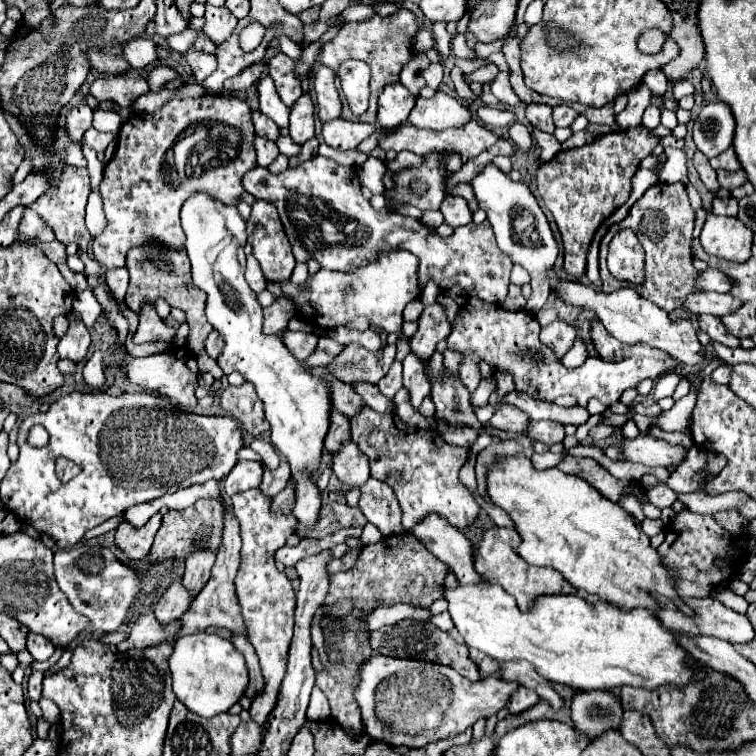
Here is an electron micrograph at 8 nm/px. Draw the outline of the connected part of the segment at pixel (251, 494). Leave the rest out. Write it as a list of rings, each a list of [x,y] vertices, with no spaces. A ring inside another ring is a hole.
[[[250,489],[238,495],[232,495],[234,515],[240,521],[240,535],[242,535],[242,559],[234,579],[236,593],[242,605],[242,617],[246,619],[250,643],[256,649],[260,659],[260,669],[266,679],[266,687],[262,695],[252,701],[250,713],[254,721],[264,729],[266,717],[272,711],[282,677],[286,673],[286,659],[288,659],[288,645],[292,639],[294,627],[294,605],[296,595],[290,579],[286,573],[280,573],[274,563],[274,551],[286,543],[286,539],[296,529],[296,519],[292,513],[280,513],[272,509],[272,497],[262,495],[258,489]]]

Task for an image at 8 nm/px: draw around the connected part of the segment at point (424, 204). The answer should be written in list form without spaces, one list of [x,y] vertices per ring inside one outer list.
[[[430,153],[424,157],[422,167],[410,167],[408,171],[402,169],[394,175],[396,189],[388,191],[386,197],[416,205],[418,209],[438,209],[444,193],[444,181],[446,171],[458,171],[462,167],[462,161],[456,153],[446,157],[446,161],[440,161],[440,153]]]

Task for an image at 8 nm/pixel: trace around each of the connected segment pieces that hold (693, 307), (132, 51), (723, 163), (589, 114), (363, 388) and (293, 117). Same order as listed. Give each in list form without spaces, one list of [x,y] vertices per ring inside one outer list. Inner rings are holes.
[[[694,291],[694,295],[686,297],[684,311],[692,313],[710,313],[710,315],[728,315],[730,311],[736,311],[740,307],[740,301],[734,299],[728,293],[706,293],[706,291]]]
[[[136,37],[130,43],[124,43],[120,47],[120,55],[132,69],[150,69],[158,59],[154,51],[154,41],[144,37]]]
[[[732,147],[726,149],[722,155],[710,159],[710,165],[714,169],[726,169],[726,171],[738,171],[740,169],[740,161],[738,161],[738,157],[736,157],[736,153],[734,153]]]
[[[576,103],[574,107],[576,107],[576,111],[578,111],[580,115],[584,115],[590,123],[608,125],[612,131],[620,131],[620,127],[618,127],[618,123],[616,123],[616,113],[614,113],[614,109],[612,109],[612,103],[600,107],[600,109],[594,109],[594,107],[588,107],[588,105],[580,105],[580,103]]]
[[[354,383],[354,389],[378,413],[386,413],[386,411],[390,411],[390,407],[394,407],[394,401],[384,397],[380,393],[380,389],[372,383]]]
[[[304,93],[290,111],[290,137],[296,143],[304,143],[314,137],[314,103],[310,93]]]

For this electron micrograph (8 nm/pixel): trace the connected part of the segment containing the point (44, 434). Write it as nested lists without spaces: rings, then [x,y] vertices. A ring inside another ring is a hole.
[[[34,425],[28,433],[28,443],[32,447],[46,447],[50,443],[50,435],[42,425]]]

